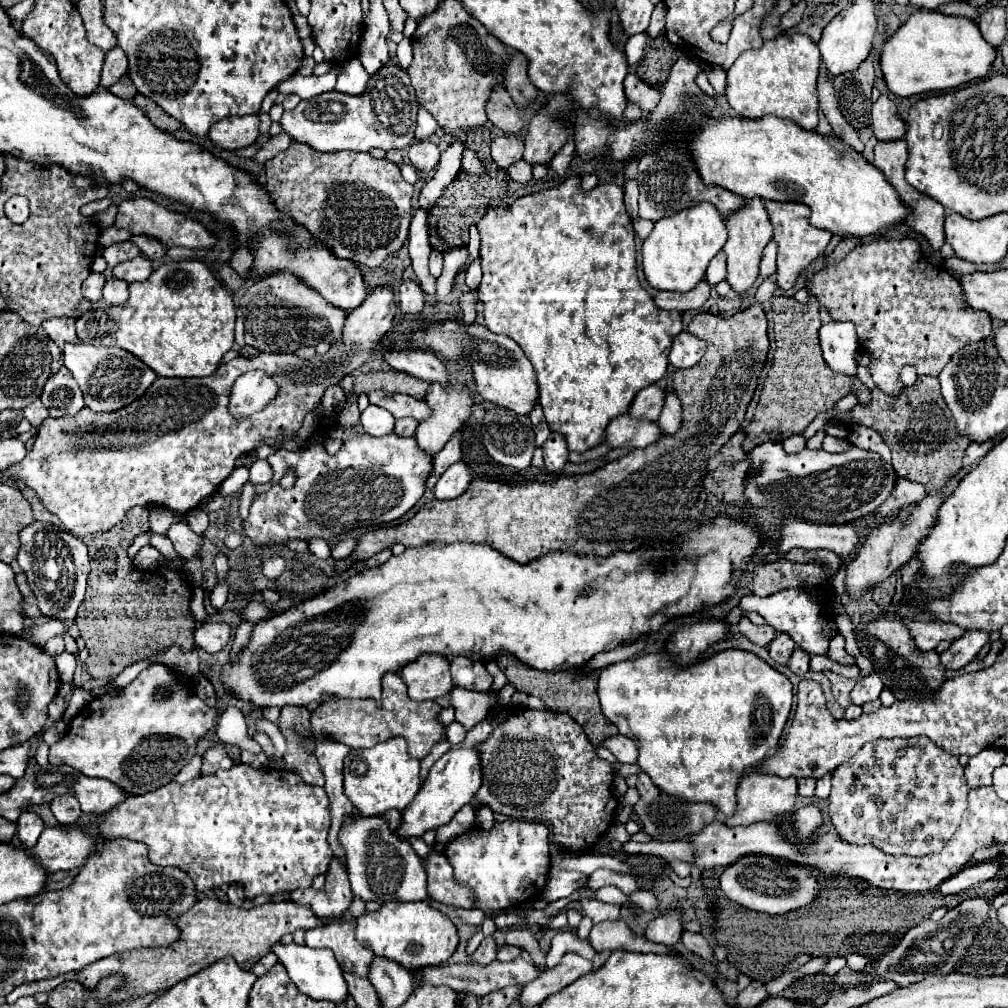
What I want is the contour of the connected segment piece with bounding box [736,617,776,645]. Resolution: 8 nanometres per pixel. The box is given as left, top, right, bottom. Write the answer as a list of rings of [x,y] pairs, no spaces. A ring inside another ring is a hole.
[[[748,617],[740,619],[736,631],[740,631],[744,637],[748,637],[756,645],[768,645],[776,637],[776,629],[772,629],[770,625],[756,625]]]

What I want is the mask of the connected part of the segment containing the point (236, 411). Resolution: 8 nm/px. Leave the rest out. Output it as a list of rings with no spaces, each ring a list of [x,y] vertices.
[[[250,371],[236,379],[230,401],[228,401],[228,413],[235,417],[246,417],[252,413],[258,413],[268,403],[272,403],[278,397],[280,387],[276,381],[272,381],[270,375],[264,371]]]

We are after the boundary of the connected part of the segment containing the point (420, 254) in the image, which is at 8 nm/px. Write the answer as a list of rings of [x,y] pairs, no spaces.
[[[416,209],[414,217],[412,217],[412,223],[410,223],[408,249],[410,249],[410,243],[412,243],[410,259],[416,261],[416,263],[412,265],[416,277],[428,271],[428,255],[430,255],[430,251],[432,251],[430,241],[428,241],[428,221],[426,221],[426,213],[428,213],[428,211],[424,211],[424,209]]]

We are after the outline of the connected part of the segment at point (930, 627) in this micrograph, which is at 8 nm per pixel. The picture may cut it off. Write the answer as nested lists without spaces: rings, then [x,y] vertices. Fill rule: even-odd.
[[[908,621],[906,625],[914,637],[914,641],[918,643],[920,651],[930,651],[934,649],[942,639],[958,639],[962,637],[962,629],[954,623],[918,623],[918,621]]]

